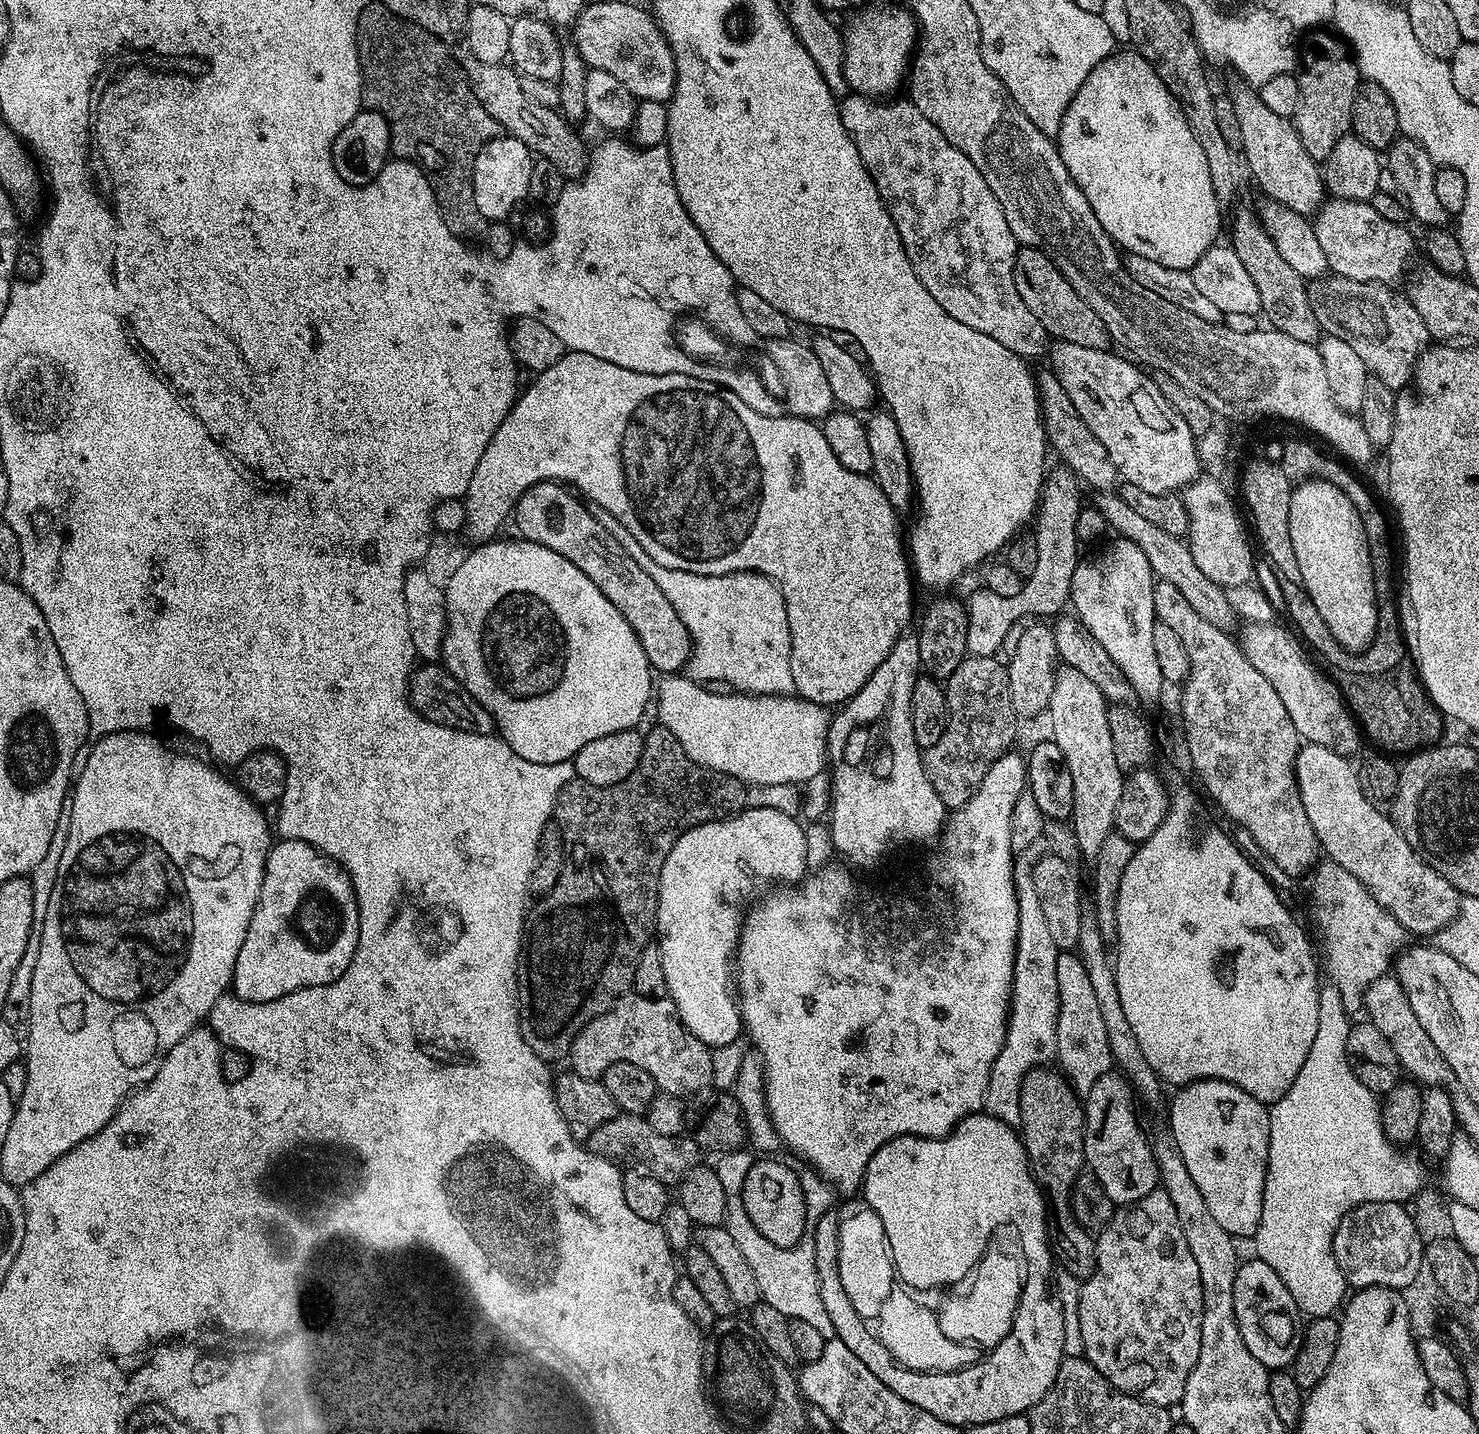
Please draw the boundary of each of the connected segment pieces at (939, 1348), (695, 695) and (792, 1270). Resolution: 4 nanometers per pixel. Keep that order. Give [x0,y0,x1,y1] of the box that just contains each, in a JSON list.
[[876,1294,989,1372],[654,678,841,786],[723,1206,835,1337]]

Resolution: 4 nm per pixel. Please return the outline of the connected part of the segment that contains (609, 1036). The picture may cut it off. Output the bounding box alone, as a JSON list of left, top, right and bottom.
[566,990,709,1090]

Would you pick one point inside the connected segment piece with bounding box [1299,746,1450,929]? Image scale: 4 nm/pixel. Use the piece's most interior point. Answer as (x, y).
(1368, 841)

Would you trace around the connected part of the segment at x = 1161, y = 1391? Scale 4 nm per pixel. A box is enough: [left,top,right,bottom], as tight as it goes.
[1082,1182,1204,1404]

